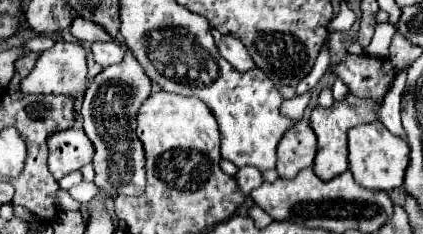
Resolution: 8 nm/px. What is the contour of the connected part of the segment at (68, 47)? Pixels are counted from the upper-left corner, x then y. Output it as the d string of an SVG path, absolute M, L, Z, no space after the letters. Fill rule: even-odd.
M57 40L49 50L39 52L32 72L21 81L20 90L25 94L69 94L81 100L85 92L85 76L87 76L85 48L79 44Z

